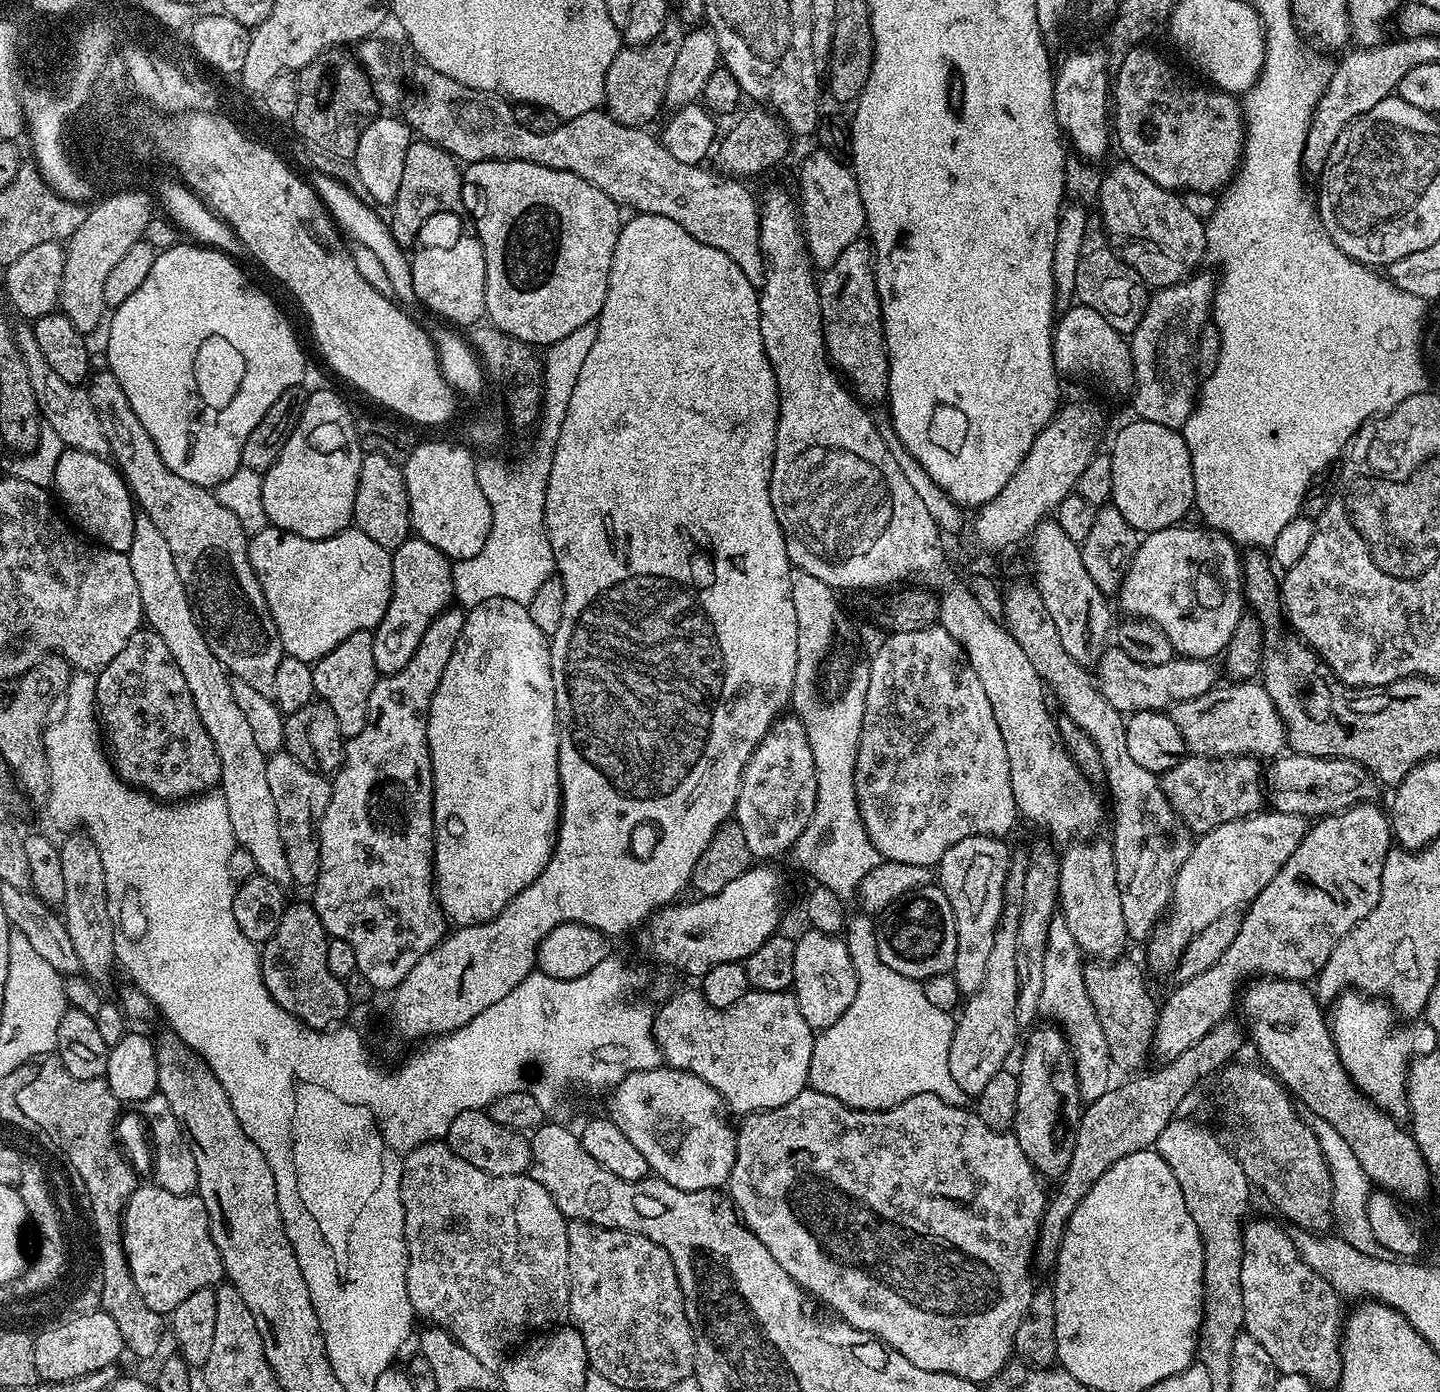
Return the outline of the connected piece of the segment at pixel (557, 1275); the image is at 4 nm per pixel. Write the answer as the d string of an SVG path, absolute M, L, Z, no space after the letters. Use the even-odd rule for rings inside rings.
M429 1142L429 1143L426 1143L426 1144L419 1144L419 1145L418 1145L418 1146L417 1146L417 1148L415 1148L415 1149L414 1149L414 1151L413 1151L413 1152L409 1152L409 1153L408 1153L408 1155L407 1155L407 1156L405 1156L405 1158L404 1158L404 1169L403 1169L403 1170L402 1170L402 1178L401 1178L401 1179L400 1179L400 1197L401 1197L401 1198L402 1198L402 1206L403 1206L403 1207L404 1207L404 1237L405 1237L405 1238L406 1238L406 1242L407 1242L407 1243L408 1243L408 1265L407 1265L407 1266L406 1266L406 1294L410 1294L410 1306L411 1306L411 1307L412 1307L412 1311L413 1311L413 1313L415 1313L415 1315L416 1315L416 1316L417 1316L417 1317L419 1317L419 1319L420 1319L420 1316L421 1316L421 1318L422 1318L422 1319L424 1319L424 1320L428 1320L428 1321L424 1321L424 1322L427 1322L427 1323L428 1323L428 1324L429 1324L429 1325L432 1325L432 1326L435 1326L435 1327L437 1327L437 1328L444 1328L444 1329L445 1329L445 1330L446 1330L446 1331L447 1331L447 1332L449 1332L449 1334L450 1334L450 1335L451 1335L451 1336L452 1336L452 1337L453 1337L453 1338L454 1338L454 1339L456 1339L456 1340L457 1340L457 1341L458 1341L458 1343L460 1343L460 1344L461 1344L461 1345L462 1345L462 1346L466 1346L466 1350L470 1350L470 1354L474 1354L474 1358L478 1358L478 1362L482 1362L482 1366L486 1366L486 1367L487 1367L487 1368L491 1368L491 1369L493 1369L493 1370L496 1370L496 1369L499 1369L499 1368L500 1368L500 1367L501 1367L501 1365L503 1365L503 1364L504 1364L504 1363L505 1363L505 1360L506 1360L506 1357L507 1357L507 1356L508 1356L508 1355L509 1355L509 1353L511 1353L511 1352L512 1352L512 1351L513 1351L513 1348L512 1348L512 1343L514 1343L514 1342L515 1342L515 1340L516 1340L516 1339L518 1339L518 1338L519 1338L519 1336L524 1336L524 1335L525 1335L525 1336L524 1336L524 1337L527 1337L527 1336L528 1336L528 1335L529 1335L529 1333L531 1333L531 1332L532 1332L532 1331L533 1331L533 1330L540 1330L540 1329L543 1329L543 1328L544 1328L544 1327L545 1327L545 1326L548 1326L548 1325L544 1325L544 1326L543 1326L543 1324L548 1324L548 1323L550 1323L550 1322L551 1322L551 1320L556 1320L556 1319L558 1319L558 1318L559 1318L559 1316L562 1316L562 1313L563 1313L563 1312L564 1312L564 1311L565 1311L565 1309L567 1309L567 1306L568 1306L568 1226L569 1226L569 1221L568 1221L568 1220L567 1220L567 1219L566 1219L566 1217L565 1217L565 1216L564 1216L564 1215L563 1215L563 1214L562 1214L562 1213L561 1213L561 1212L560 1212L560 1211L559 1211L559 1210L558 1210L558 1206L557 1206L557 1205L556 1205L556 1203L555 1203L555 1202L554 1202L554 1198L550 1198L550 1194L549 1194L549 1193L548 1193L548 1192L547 1192L547 1191L546 1191L546 1190L542 1190L542 1186L538 1186L538 1182L534 1182L534 1178L533 1178L533 1177L532 1177L532 1176L529 1176L529 1175L527 1175L527 1174L525 1174L525 1175L523 1175L523 1176L495 1176L495 1175L494 1175L494 1174L486 1174L486 1170L478 1170L478 1166L470 1166L470 1162L462 1162L462 1158L458 1158L458 1154L454 1154L454 1153L453 1153L453 1152L452 1152L452 1151L451 1151L451 1150L449 1150L449 1148L448 1148L448 1146L447 1146L447 1143L444 1143L444 1142Z

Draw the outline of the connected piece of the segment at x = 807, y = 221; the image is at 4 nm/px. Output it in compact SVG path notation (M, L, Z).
M815 150L800 164L800 196L798 192L798 215L804 233L804 241L808 247L808 253L813 265L823 270L834 266L838 254L850 246L850 242L861 239L865 235L864 207L862 206L862 194L858 194L858 182L851 167L844 164L843 159L837 158L833 153L823 150Z

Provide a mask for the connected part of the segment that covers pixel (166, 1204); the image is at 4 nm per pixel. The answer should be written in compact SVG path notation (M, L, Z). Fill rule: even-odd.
M155 1182L141 1183L124 1202L124 1222L122 1239L124 1242L123 1259L128 1260L127 1275L134 1278L134 1284L142 1294L142 1300L150 1310L161 1314L170 1314L194 1290L211 1288L225 1279L224 1263L220 1257L218 1246L214 1246L214 1238L210 1230L210 1222L206 1214L206 1206L199 1195L179 1196L170 1194L170 1190L162 1190Z

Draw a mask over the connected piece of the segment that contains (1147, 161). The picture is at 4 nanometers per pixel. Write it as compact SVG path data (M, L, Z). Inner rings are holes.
M1134 46L1114 72L1110 104L1114 109L1114 140L1124 151L1123 159L1133 164L1158 186L1180 194L1200 191L1216 194L1232 183L1244 155L1244 114L1237 97L1207 83L1199 84L1172 64L1167 64L1148 46Z

